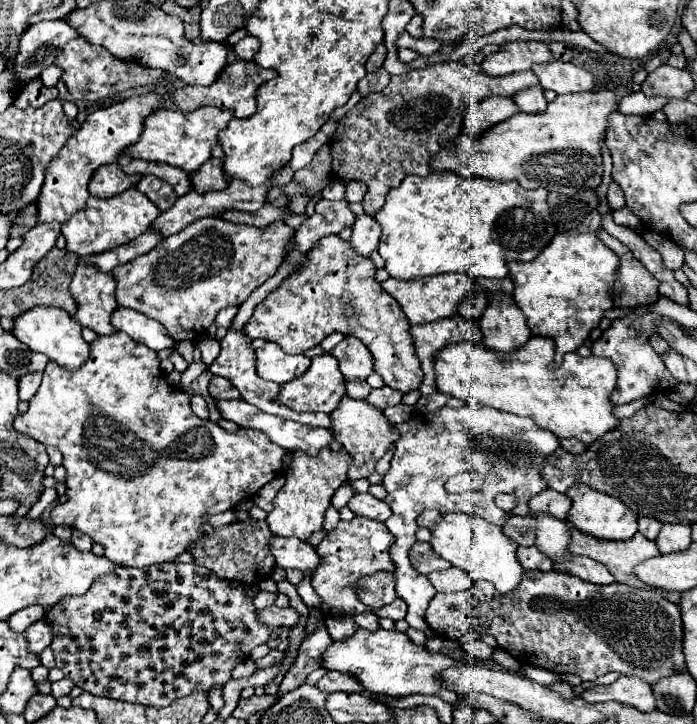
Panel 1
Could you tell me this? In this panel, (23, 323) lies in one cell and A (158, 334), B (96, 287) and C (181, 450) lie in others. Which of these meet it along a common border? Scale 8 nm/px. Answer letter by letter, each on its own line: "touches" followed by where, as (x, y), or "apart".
A: apart
B: touches (77, 321)
C: touches (70, 369)

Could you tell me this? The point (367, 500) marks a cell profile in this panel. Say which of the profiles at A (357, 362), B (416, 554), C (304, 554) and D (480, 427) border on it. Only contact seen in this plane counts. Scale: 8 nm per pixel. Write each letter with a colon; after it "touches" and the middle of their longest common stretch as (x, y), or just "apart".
A: apart
B: apart
C: apart
D: touches (389, 508)

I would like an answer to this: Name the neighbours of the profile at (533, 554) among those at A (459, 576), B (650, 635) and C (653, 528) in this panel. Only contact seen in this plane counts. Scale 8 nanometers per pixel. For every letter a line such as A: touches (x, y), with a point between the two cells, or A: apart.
A: apart
B: touches (539, 570)
C: apart

